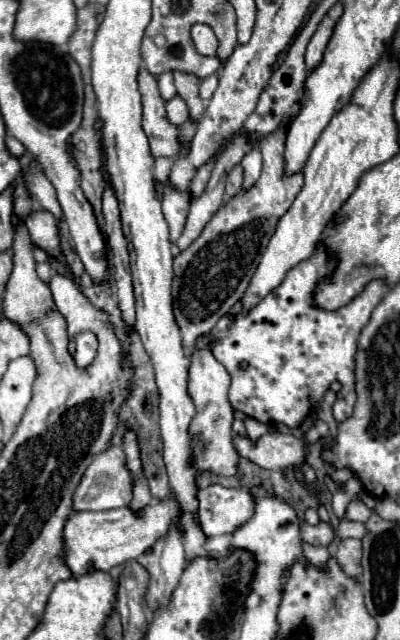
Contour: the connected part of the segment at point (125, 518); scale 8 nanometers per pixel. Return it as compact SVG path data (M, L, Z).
M174 499L156 501L148 505L138 515L128 507L110 509L110 511L74 511L64 525L64 547L62 561L74 575L86 573L90 567L100 571L110 571L116 565L124 565L138 555L142 555L150 545L174 529L178 517L178 505Z

